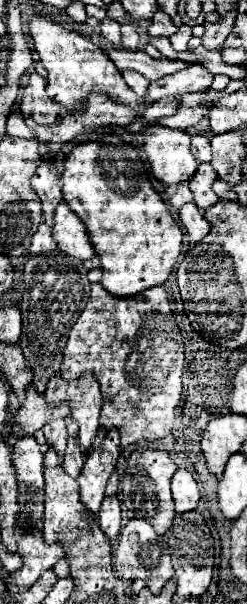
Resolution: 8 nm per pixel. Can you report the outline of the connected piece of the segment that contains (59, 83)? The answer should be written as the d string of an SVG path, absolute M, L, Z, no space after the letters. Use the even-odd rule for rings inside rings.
M43 16L33 18L31 36L33 36L33 42L35 42L35 52L39 54L39 60L43 62L45 70L49 72L47 74L47 96L53 102L65 106L67 110L83 110L91 90L93 90L93 94L107 94L113 102L131 106L133 110L137 110L139 106L149 106L147 110L143 110L143 118L147 118L147 120L157 120L157 118L169 116L169 114L173 114L177 110L177 102L171 100L171 98L149 102L147 98L137 96L125 84L125 80L123 80L121 72L115 68L115 64L89 38L85 38L81 34L67 32L61 24L55 24L55 22L51 22L51 20L43 18ZM159 102L165 102L165 104L159 104Z

